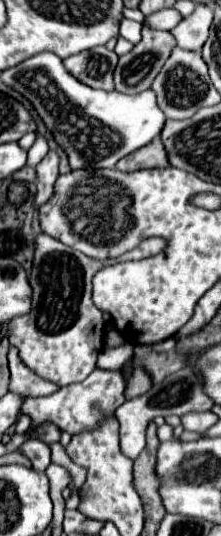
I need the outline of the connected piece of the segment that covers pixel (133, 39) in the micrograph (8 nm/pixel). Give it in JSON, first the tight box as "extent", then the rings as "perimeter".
{"extent":[121,20,143,44],"perimeter":[[[121,20],[121,36],[123,38],[127,38],[131,44],[137,44],[139,40],[141,40],[141,28],[143,28],[143,24],[139,24],[139,22],[133,22],[133,20]]]}

